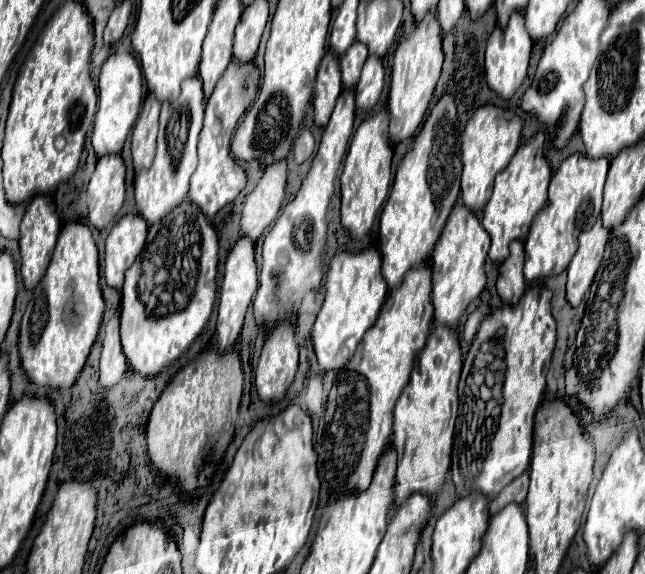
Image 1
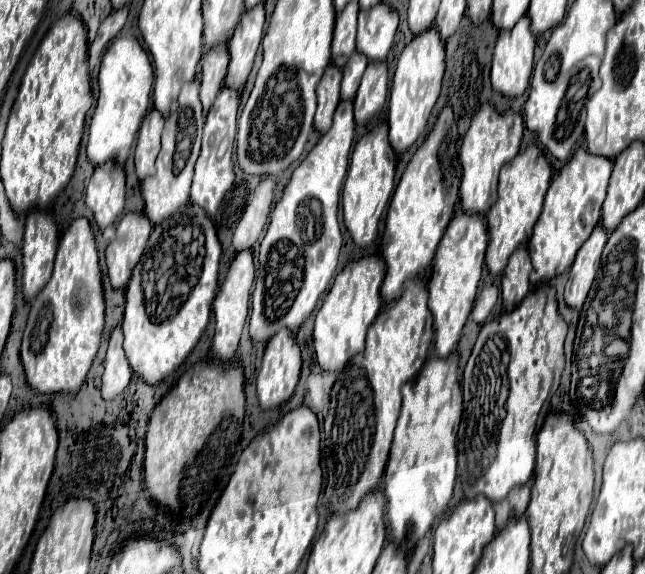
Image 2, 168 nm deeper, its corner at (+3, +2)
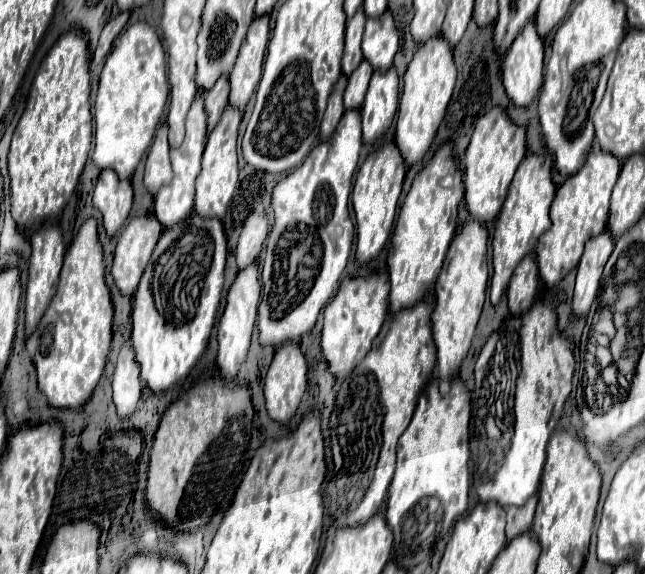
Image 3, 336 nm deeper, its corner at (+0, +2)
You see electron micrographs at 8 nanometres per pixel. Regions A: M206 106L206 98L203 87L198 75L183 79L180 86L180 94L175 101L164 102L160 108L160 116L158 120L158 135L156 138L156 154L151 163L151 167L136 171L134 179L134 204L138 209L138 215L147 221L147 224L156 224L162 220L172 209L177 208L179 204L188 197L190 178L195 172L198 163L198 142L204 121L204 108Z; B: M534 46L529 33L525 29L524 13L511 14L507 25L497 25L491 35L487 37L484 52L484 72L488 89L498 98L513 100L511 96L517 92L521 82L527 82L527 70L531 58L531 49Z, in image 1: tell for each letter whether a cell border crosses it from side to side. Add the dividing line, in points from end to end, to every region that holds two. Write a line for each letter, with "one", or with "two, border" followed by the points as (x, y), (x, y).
A: one
B: one

